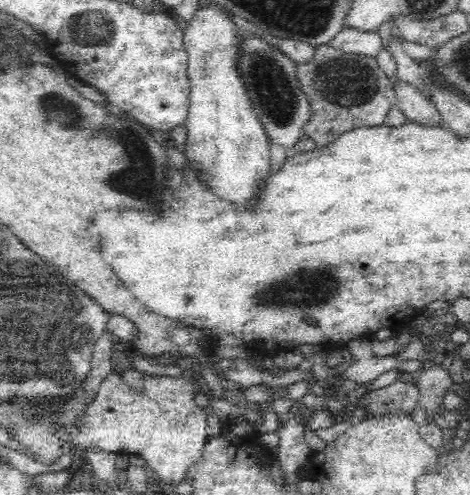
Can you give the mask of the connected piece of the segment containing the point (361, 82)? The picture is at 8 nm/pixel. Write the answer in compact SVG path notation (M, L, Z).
M310 45L310 58L294 63L298 87L308 101L308 118L301 127L303 136L312 138L316 147L323 147L343 133L362 128L381 126L390 107L395 104L395 87L377 64L374 57L352 54L331 45Z

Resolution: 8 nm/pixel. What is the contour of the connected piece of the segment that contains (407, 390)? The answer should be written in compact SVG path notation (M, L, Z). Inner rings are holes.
M400 378L392 384L369 394L361 407L368 408L369 416L386 411L415 411L419 405L419 388L414 383L403 382Z

